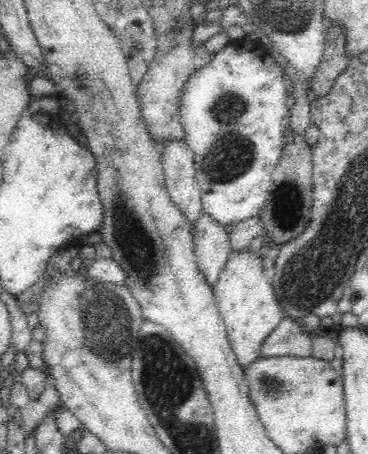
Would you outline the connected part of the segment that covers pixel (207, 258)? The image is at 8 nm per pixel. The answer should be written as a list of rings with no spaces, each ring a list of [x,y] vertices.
[[[207,213],[202,214],[192,227],[195,259],[197,269],[213,289],[230,256],[230,234]]]

